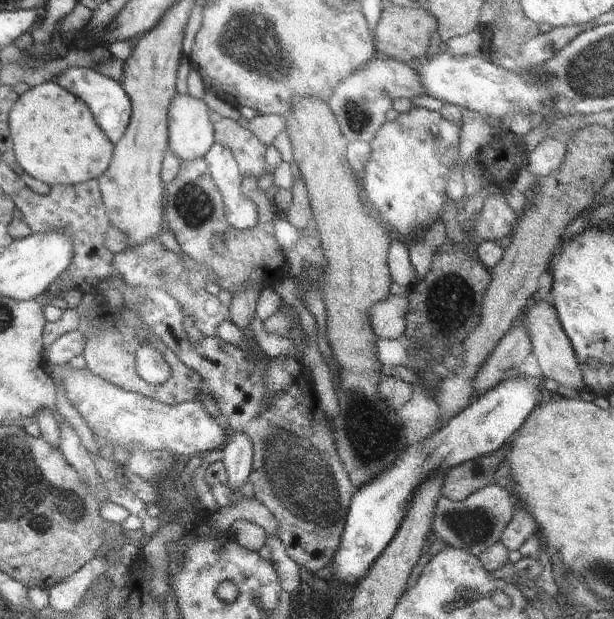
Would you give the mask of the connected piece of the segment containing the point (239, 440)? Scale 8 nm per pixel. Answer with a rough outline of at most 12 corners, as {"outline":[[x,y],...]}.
{"outline":[[230,433],[221,450],[231,494],[249,480],[253,444]]}

